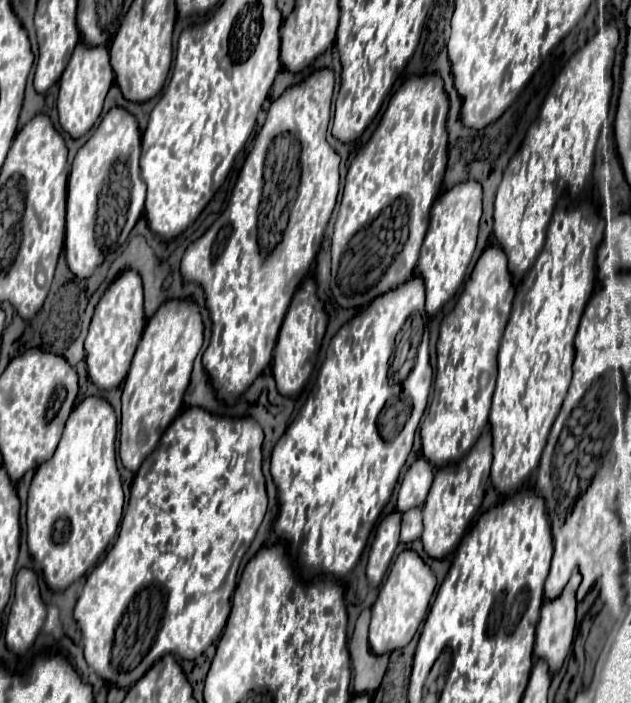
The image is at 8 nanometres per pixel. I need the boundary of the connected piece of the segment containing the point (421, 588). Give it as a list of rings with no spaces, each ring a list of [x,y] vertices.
[[[402,550],[392,560],[388,576],[382,582],[378,590],[378,598],[372,606],[368,636],[374,654],[390,654],[394,648],[402,648],[412,640],[420,622],[426,616],[434,588],[436,588],[436,576],[432,568],[414,550]]]

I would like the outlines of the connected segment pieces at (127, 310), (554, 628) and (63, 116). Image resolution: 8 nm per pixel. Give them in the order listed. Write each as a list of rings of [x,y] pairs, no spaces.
[[[124,270],[114,278],[108,290],[104,290],[104,294],[100,296],[84,342],[88,376],[96,386],[100,386],[100,390],[110,390],[124,382],[134,350],[142,336],[144,324],[146,324],[146,316],[144,316],[144,302],[142,302],[140,274],[136,270]]]
[[[574,570],[562,594],[558,598],[546,600],[540,608],[534,656],[544,658],[550,666],[550,672],[556,672],[562,666],[566,654],[572,648],[574,626],[576,626],[574,592],[578,584],[580,584],[580,574],[578,570]]]
[[[82,40],[78,42],[78,46],[74,48],[74,54],[70,56],[70,62],[66,66],[66,70],[62,72],[60,78],[60,92],[58,92],[58,116],[60,116],[60,126],[72,136],[78,138],[82,134],[86,134],[104,104],[106,92],[114,82],[114,72],[110,66],[110,56],[108,56],[108,48],[106,46],[98,46],[98,50],[94,50],[94,46],[86,46]]]

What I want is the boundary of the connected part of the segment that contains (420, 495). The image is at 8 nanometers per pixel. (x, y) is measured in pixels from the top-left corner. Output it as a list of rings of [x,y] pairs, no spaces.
[[[424,456],[416,458],[400,482],[398,504],[396,504],[398,512],[406,512],[414,506],[422,506],[430,490],[432,478],[434,478],[434,466],[430,466],[430,462],[426,462]]]

